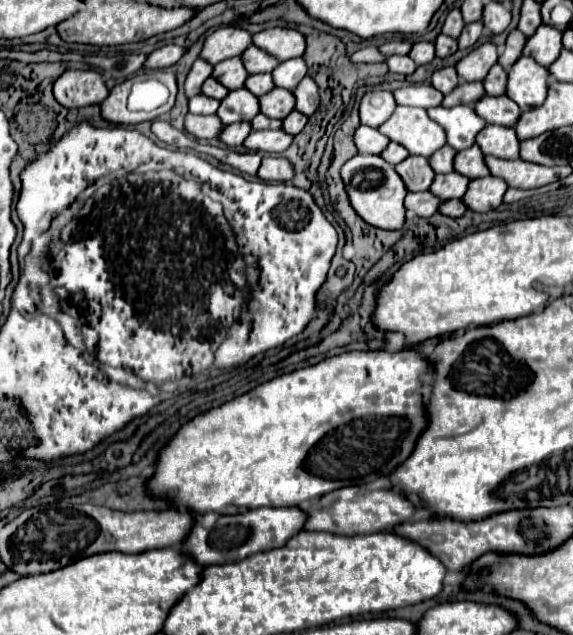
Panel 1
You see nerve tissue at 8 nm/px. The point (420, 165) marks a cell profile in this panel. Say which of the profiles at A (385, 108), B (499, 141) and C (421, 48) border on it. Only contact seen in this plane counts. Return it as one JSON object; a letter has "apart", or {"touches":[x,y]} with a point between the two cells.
{"A":"apart","B":"apart","C":"apart"}

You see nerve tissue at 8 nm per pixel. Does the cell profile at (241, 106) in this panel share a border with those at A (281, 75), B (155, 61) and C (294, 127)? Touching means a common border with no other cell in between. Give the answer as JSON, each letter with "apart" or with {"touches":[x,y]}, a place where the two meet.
{"A":"apart","B":"apart","C":"apart"}

